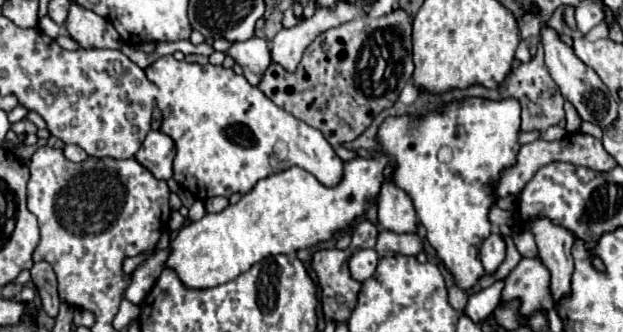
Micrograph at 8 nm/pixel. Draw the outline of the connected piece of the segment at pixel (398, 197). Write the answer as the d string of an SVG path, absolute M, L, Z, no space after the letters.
M388 163L384 169L384 183L378 195L378 221L384 229L394 233L414 233L416 227L416 211L410 195L396 187L392 181L394 165Z

